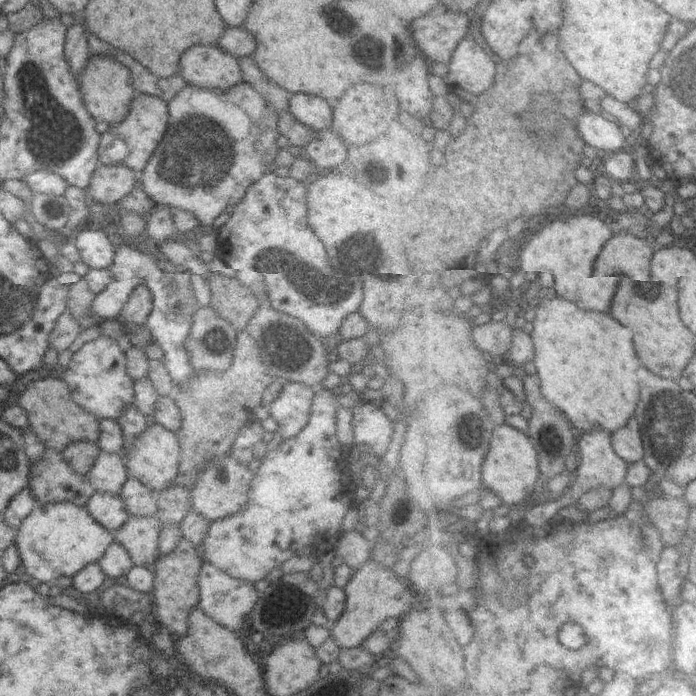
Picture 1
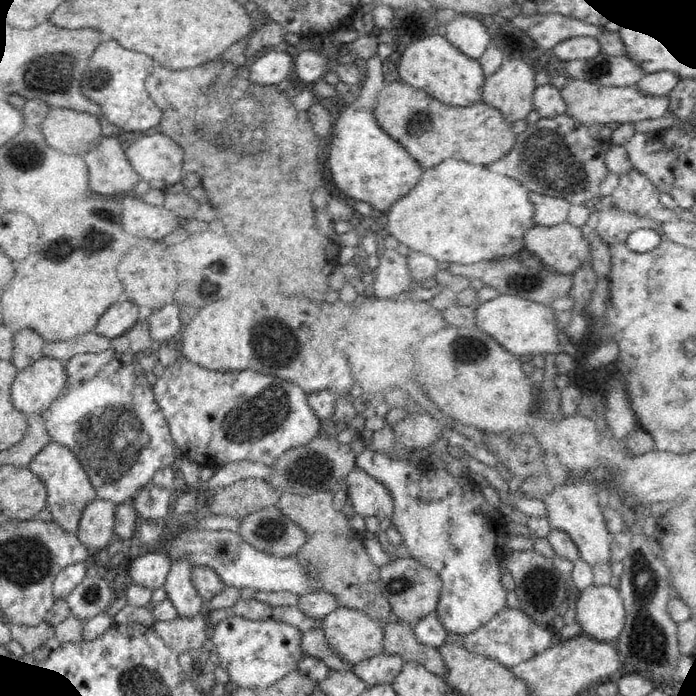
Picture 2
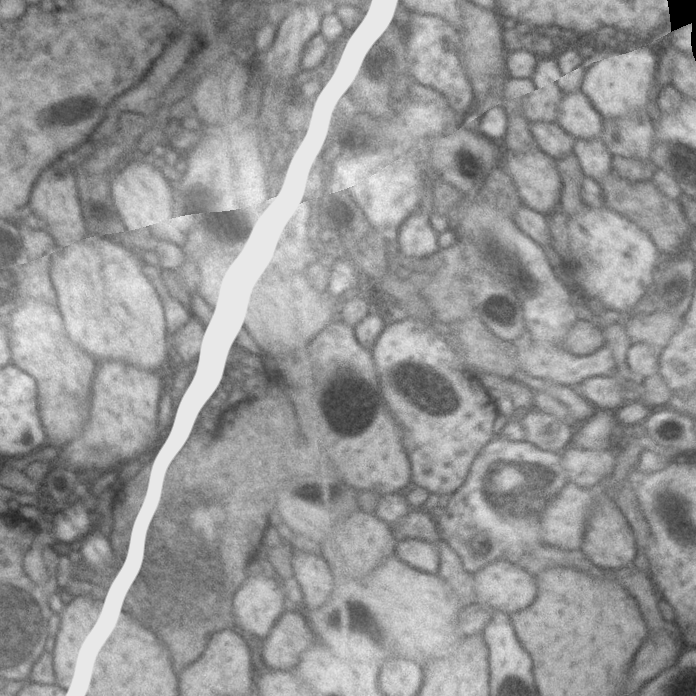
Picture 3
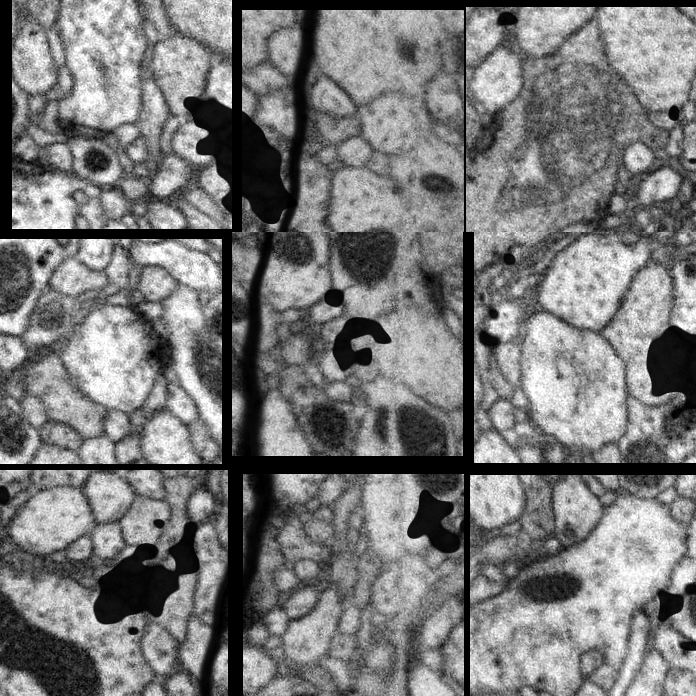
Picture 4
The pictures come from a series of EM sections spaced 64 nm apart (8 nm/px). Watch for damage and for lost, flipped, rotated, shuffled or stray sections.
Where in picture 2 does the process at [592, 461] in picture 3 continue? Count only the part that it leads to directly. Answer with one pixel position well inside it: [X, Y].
[95, 530]

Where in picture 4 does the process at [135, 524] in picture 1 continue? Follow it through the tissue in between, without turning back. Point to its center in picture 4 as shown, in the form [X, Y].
[143, 527]

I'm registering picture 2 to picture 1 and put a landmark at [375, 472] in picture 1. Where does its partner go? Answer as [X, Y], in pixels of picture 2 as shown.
[459, 448]

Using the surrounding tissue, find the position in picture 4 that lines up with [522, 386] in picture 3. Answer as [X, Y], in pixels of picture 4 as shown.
[215, 245]

